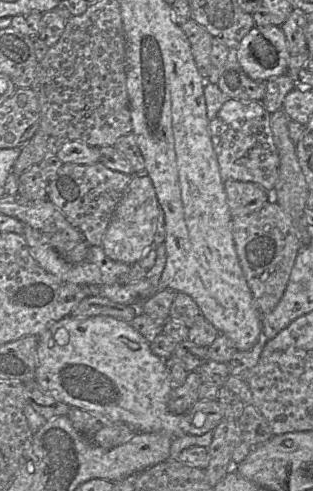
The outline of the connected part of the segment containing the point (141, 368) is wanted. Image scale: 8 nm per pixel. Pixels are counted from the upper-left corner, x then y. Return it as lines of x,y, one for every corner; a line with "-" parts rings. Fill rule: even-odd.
105,315
85,319
67,316
49,324
38,336
38,343
35,380
56,400
127,424
139,433
166,432
172,438
187,435
180,429
183,415
172,414
167,408
173,387
164,359
152,352
150,343
130,323

